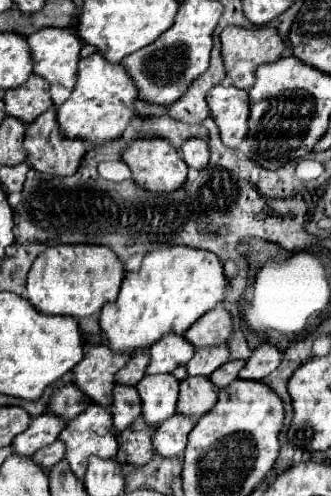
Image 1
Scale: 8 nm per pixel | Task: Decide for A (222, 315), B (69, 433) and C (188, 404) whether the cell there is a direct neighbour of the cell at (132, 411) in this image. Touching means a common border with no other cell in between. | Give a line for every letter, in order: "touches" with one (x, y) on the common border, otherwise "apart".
A: apart
B: touches (111, 421)
C: apart

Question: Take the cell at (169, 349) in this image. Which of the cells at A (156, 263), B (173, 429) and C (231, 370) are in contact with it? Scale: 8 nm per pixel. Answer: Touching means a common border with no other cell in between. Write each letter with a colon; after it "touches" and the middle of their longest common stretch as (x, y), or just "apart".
A: touches (166, 335)
B: apart
C: apart

